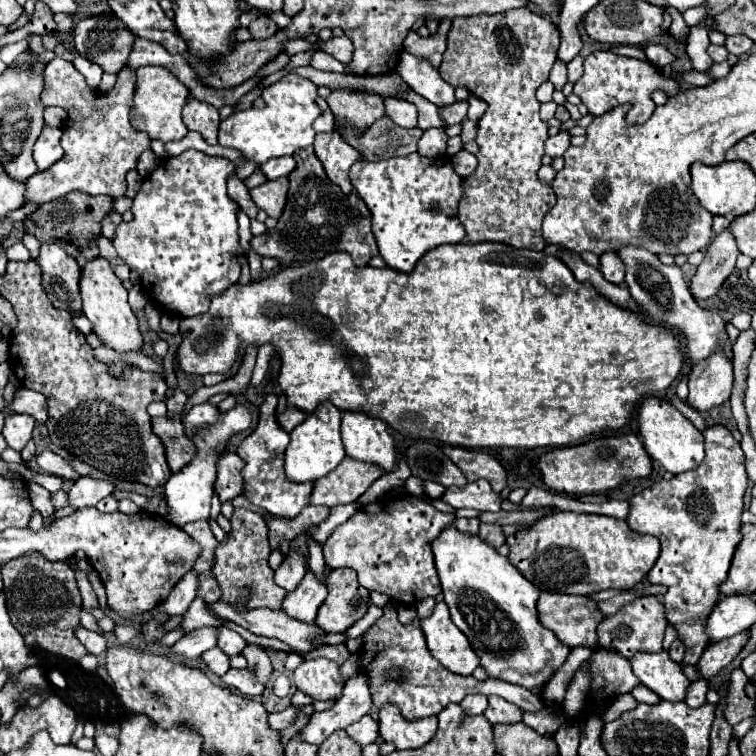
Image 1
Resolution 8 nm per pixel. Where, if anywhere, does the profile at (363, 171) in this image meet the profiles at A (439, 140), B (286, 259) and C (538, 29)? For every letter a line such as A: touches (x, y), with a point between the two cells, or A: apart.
A: touches (429, 156)
B: touches (371, 219)
C: touches (458, 208)

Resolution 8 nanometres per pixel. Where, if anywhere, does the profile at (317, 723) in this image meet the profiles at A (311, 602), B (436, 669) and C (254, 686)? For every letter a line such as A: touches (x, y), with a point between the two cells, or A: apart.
A: apart
B: touches (369, 685)
C: apart

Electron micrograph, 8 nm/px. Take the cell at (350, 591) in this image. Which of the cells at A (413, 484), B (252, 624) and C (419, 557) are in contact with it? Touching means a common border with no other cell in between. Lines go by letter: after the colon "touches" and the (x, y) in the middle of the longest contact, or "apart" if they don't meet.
A: apart
B: touches (319, 627)
C: touches (355, 574)

